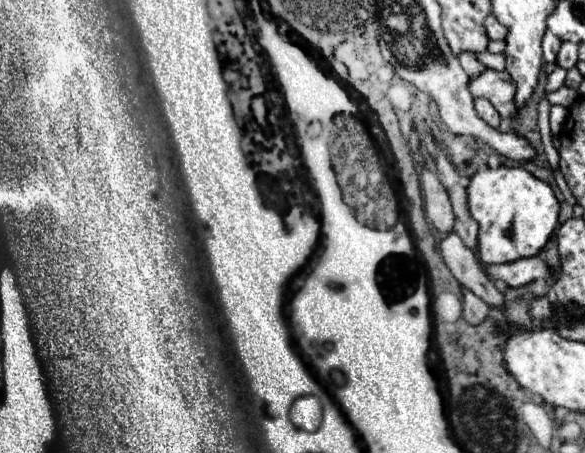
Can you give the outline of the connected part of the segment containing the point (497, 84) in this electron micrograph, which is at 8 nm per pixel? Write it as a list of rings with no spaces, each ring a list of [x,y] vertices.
[[[485,68],[483,74],[469,78],[469,90],[473,96],[487,98],[501,116],[515,116],[515,106],[511,106],[511,94],[515,94],[515,82],[507,78],[507,72],[497,72]]]

